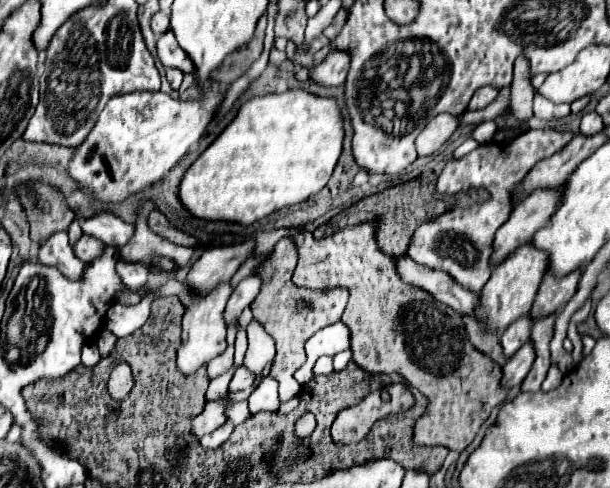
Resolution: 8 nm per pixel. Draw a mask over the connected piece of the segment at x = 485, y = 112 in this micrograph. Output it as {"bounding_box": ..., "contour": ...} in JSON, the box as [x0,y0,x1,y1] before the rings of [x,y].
{"bounding_box":[459,87,510,126],"contour":[[[505,87],[499,92],[496,99],[484,109],[465,111],[459,116],[461,126],[482,121],[494,120],[510,105],[510,87]]]}

